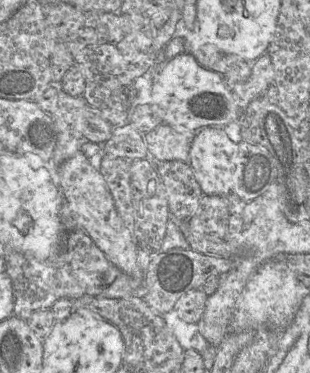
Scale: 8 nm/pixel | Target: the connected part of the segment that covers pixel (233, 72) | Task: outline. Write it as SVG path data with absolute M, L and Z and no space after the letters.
M197 16L193 30L179 29L176 36L185 41L185 52L192 54L202 67L219 74L228 87L250 77L252 63L237 55L223 53L216 46L203 42L198 35Z

